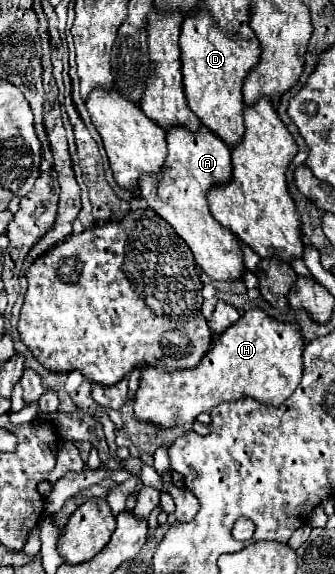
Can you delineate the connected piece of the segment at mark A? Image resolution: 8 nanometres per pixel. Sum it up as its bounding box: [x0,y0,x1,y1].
[141,127,243,281]

